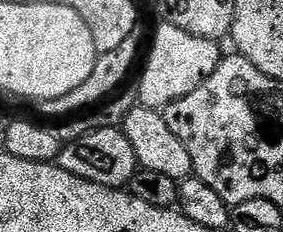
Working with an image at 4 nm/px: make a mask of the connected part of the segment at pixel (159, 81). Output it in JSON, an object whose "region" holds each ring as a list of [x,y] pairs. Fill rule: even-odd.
{"region":[[[168,23],[153,37],[153,46],[149,49],[149,62],[141,73],[140,104],[149,109],[164,110],[165,106],[191,95],[215,71],[223,56],[222,47],[211,39],[203,39],[183,31]]]}

